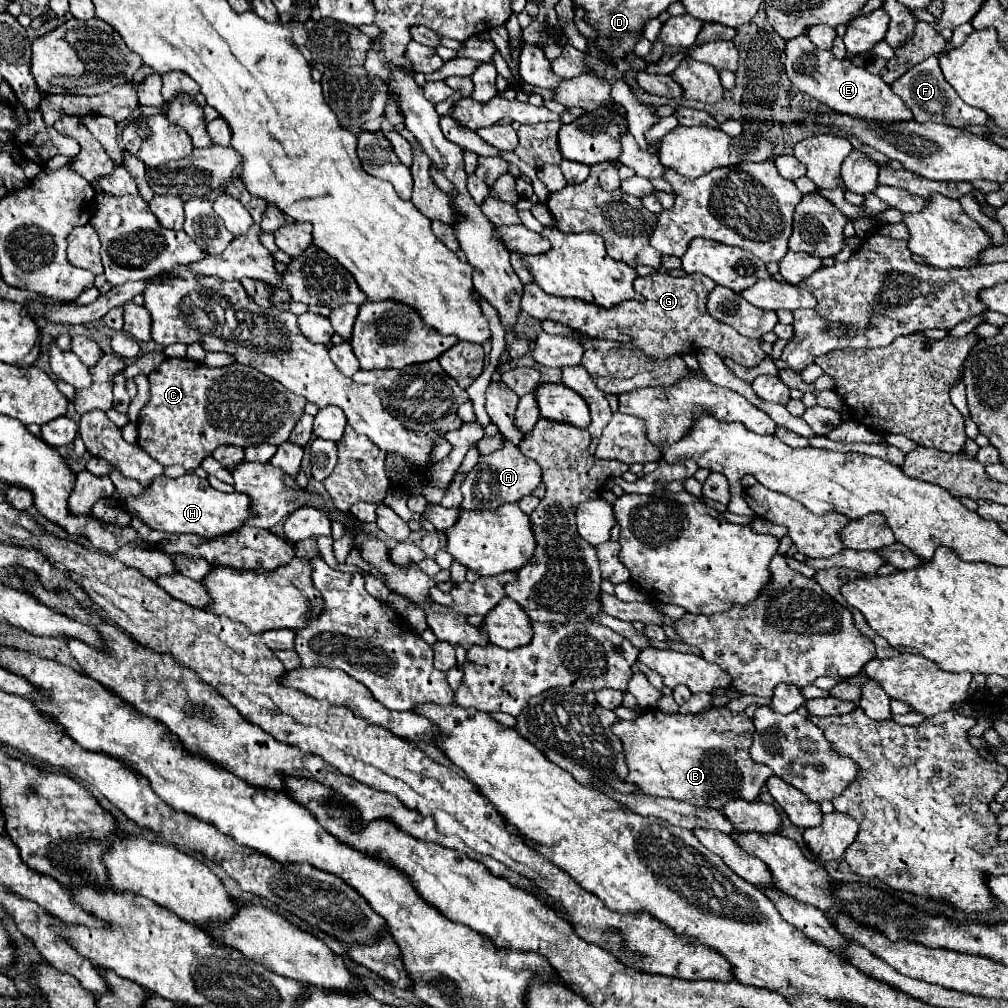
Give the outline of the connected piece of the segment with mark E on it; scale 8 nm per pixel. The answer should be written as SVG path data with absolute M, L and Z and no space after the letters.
M798 36L786 42L786 64L784 72L790 82L810 98L818 100L820 104L828 106L832 112L846 114L850 118L880 122L880 124L894 124L894 122L908 122L914 120L914 114L906 104L892 92L892 88L878 76L870 74L864 68L856 68L850 60L838 60L830 50L816 48L808 36Z

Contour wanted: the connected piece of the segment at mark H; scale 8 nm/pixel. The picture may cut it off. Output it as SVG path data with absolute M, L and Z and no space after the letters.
M184 474L180 478L160 476L150 484L150 488L144 488L140 498L122 500L122 504L126 504L130 512L138 512L138 516L154 530L168 534L196 534L206 540L230 536L238 532L246 520L254 518L248 494L218 492L208 484L208 480L202 480L196 474Z

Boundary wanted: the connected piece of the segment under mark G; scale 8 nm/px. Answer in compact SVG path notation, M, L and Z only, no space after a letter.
M656 272L652 276L646 278L636 278L634 282L634 290L638 294L644 296L644 302L636 302L636 300L628 300L626 304L618 304L618 308L612 310L604 310L604 308L594 308L594 304L582 304L582 300L562 300L556 296L550 296L546 292L542 292L542 288L538 288L536 282L528 284L524 288L522 294L522 310L528 312L530 316L538 318L538 320L554 320L560 322L564 326L570 326L574 330L580 330L592 338L598 340L618 340L618 342L632 342L634 346L642 348L642 352L646 352L648 356L674 356L674 354L688 354L688 352L696 352L702 348L712 348L720 358L732 358L734 362L742 364L742 366L756 366L762 358L766 358L766 354L760 350L760 342L758 340L750 340L740 336L734 328L716 322L708 312L706 312L706 296L710 294L710 290L716 284L704 276L704 274L688 274L684 278L674 278L670 274L662 274Z

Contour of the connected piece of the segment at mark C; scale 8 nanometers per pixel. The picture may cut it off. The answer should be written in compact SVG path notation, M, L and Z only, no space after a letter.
M168 358L150 376L150 400L144 404L138 416L138 446L158 460L162 466L180 464L188 472L196 470L204 458L208 458L218 446L256 446L274 444L280 446L288 440L296 422L304 414L306 398L282 388L276 380L270 380L262 372L244 364L230 364L222 368L208 368L202 362L188 358Z

